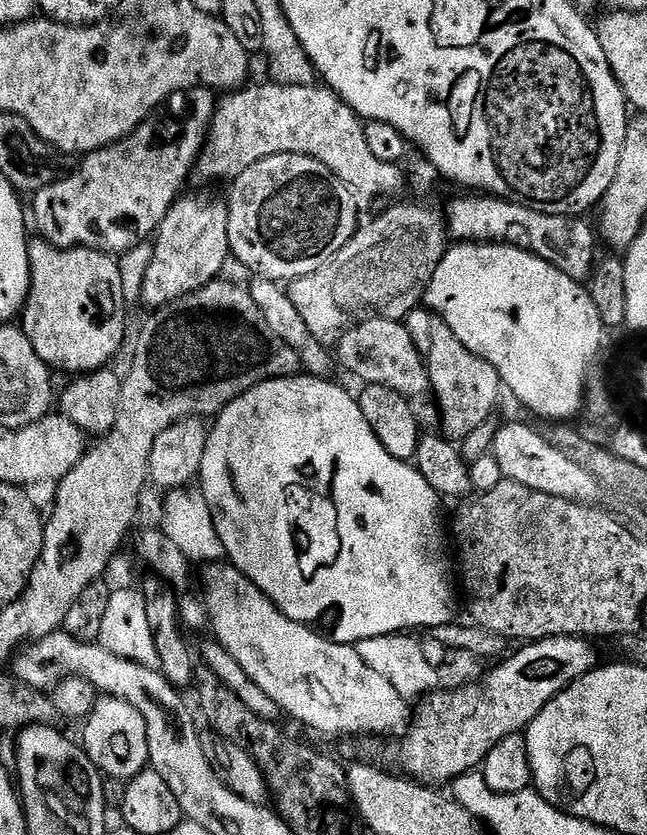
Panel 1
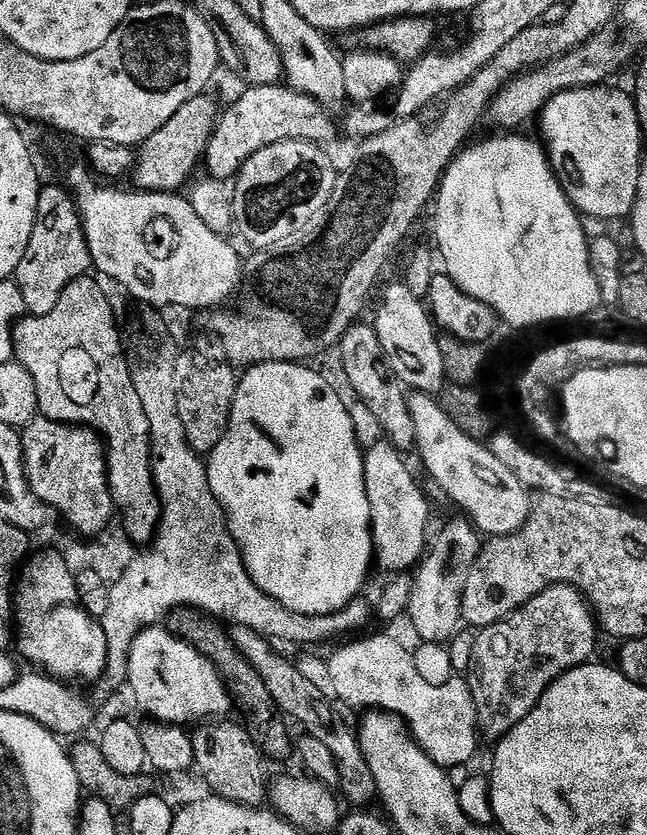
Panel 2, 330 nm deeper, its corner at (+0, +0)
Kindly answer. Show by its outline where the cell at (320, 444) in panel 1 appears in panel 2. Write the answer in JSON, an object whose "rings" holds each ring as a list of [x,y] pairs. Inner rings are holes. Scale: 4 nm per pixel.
{"rings":[[[283,360],[269,364],[254,364],[239,377],[236,385],[236,397],[232,403],[230,422],[226,426],[226,434],[222,434],[222,442],[206,460],[208,481],[214,498],[224,511],[228,529],[234,542],[240,547],[246,570],[250,578],[263,592],[270,594],[286,610],[294,610],[298,614],[332,614],[340,610],[350,601],[357,599],[368,580],[368,571],[374,568],[374,549],[372,547],[372,515],[370,514],[370,498],[366,494],[366,478],[364,477],[365,449],[360,447],[354,434],[354,422],[348,413],[349,405],[332,389],[332,384],[320,372],[308,368],[307,363]]]}

